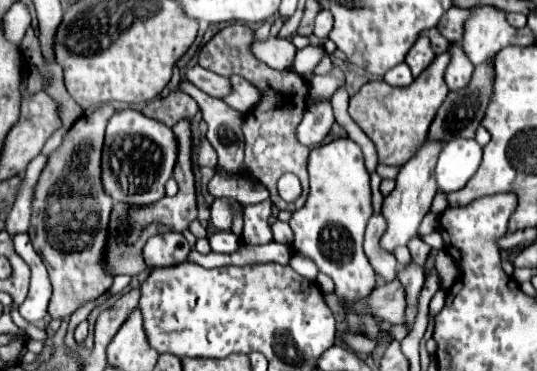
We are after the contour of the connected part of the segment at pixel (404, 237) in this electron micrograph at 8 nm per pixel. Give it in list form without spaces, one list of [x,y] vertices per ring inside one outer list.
[[[426,139],[414,151],[414,155],[404,163],[404,167],[400,167],[400,173],[396,177],[396,189],[388,197],[384,197],[384,207],[382,207],[382,215],[386,219],[386,231],[382,235],[380,245],[386,251],[392,253],[396,245],[406,245],[412,239],[412,235],[418,235],[418,225],[420,225],[422,217],[430,211],[432,199],[438,191],[438,185],[434,179],[434,167],[436,167],[442,147],[444,147],[444,143]]]

